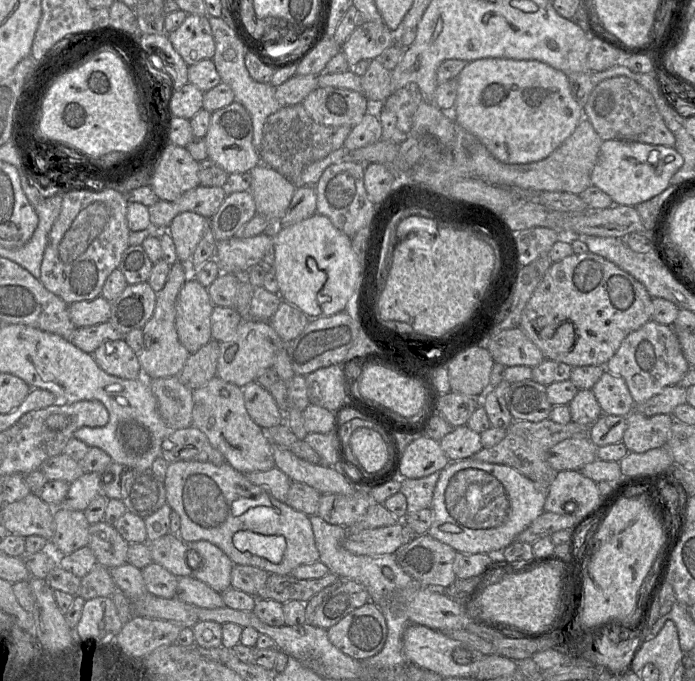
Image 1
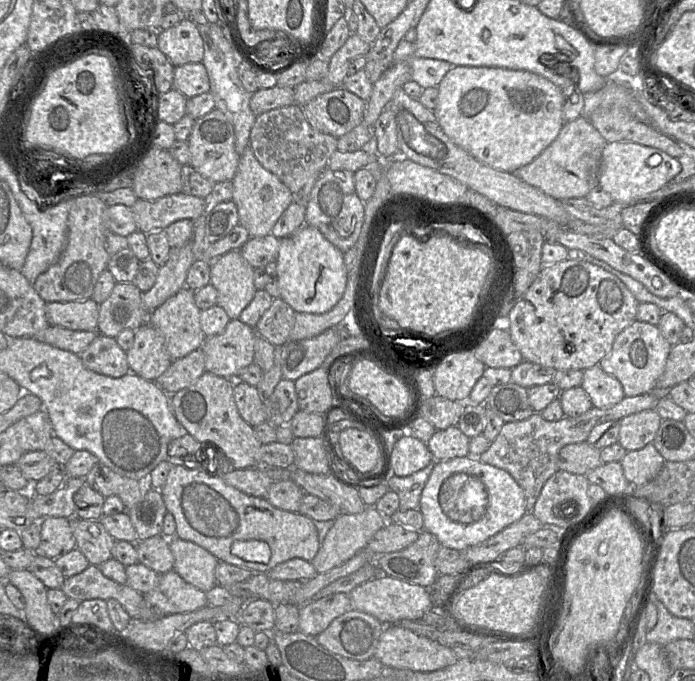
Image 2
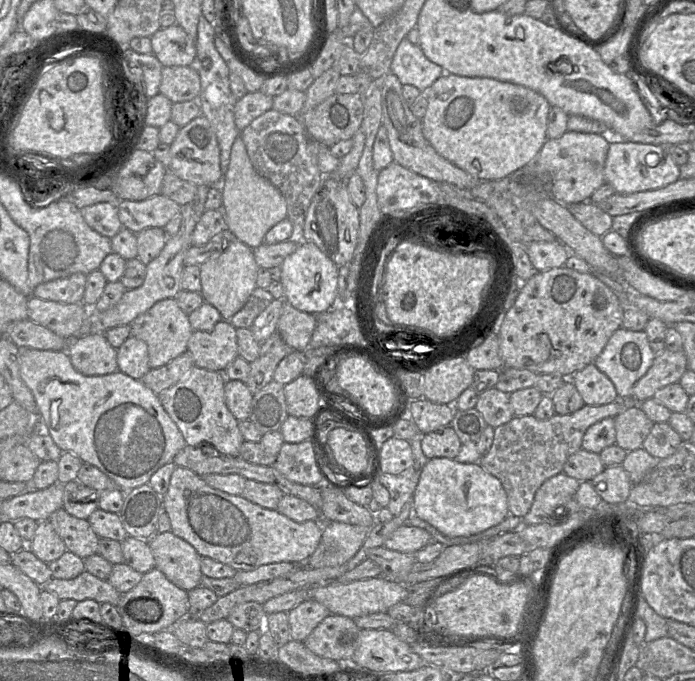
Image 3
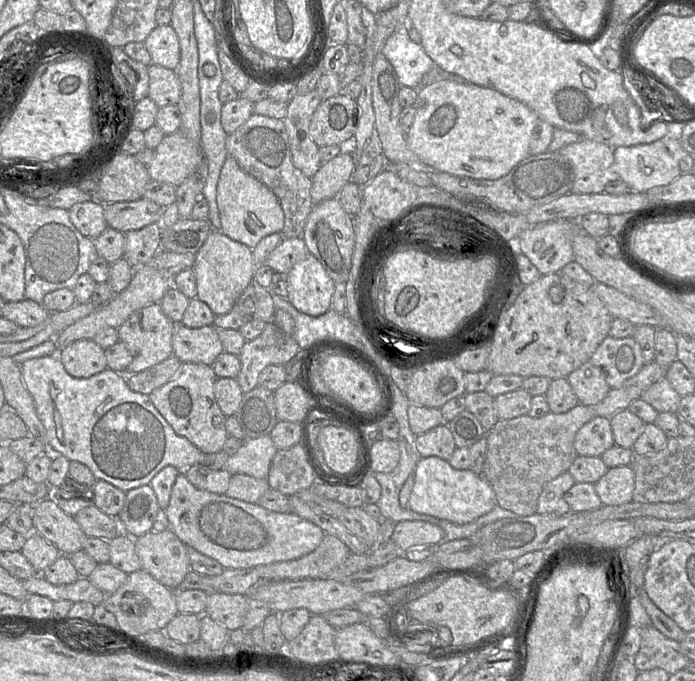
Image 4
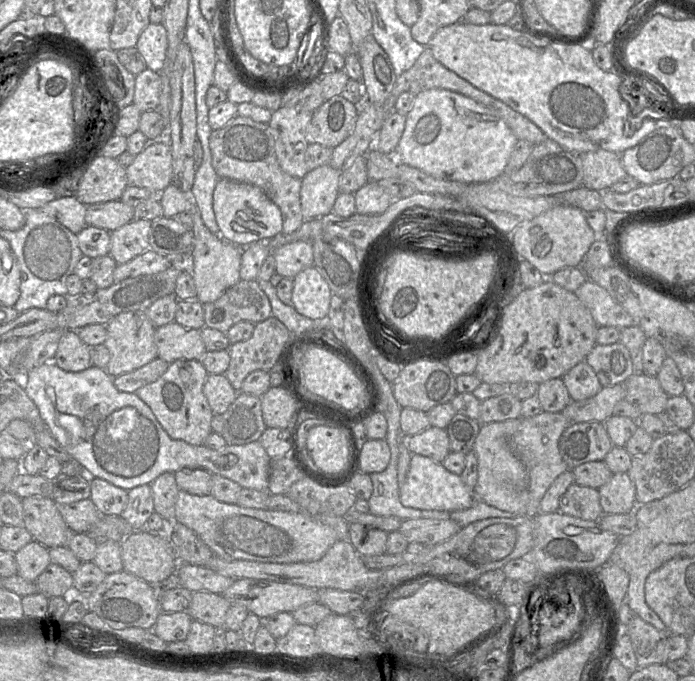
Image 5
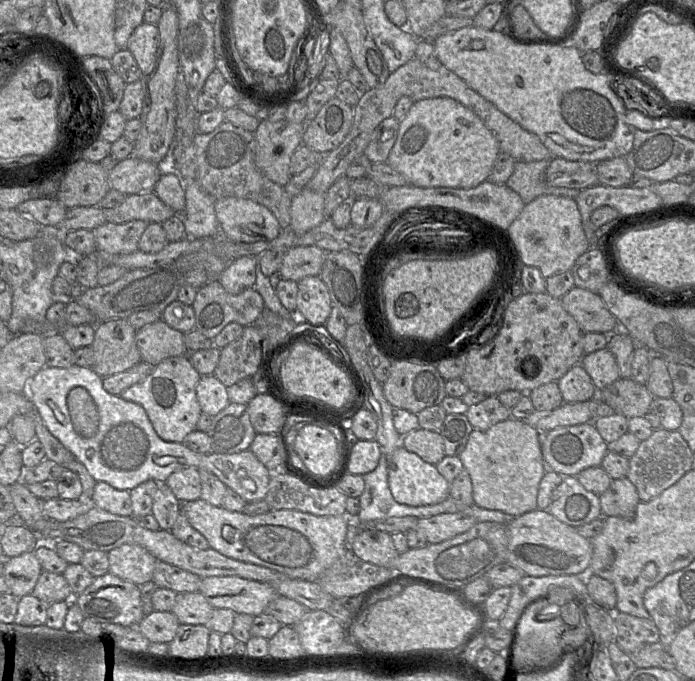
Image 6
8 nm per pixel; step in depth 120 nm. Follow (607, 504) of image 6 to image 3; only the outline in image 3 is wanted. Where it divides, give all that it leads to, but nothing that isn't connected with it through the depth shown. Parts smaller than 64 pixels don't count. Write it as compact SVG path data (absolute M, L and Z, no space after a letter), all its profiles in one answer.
M622 465L607 466L591 484L603 502L617 504L628 499L632 483Z

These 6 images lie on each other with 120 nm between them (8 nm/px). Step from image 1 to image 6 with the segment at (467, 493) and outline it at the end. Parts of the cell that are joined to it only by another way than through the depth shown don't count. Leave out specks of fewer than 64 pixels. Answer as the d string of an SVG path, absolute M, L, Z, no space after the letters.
M403 446L387 454L387 469L391 494L400 504L418 507L437 504L449 497L450 482L438 472L436 466L425 462Z

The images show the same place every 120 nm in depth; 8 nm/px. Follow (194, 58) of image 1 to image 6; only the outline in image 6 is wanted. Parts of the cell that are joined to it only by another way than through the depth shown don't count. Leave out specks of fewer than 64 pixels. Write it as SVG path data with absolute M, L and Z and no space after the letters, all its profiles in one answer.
M142 22L131 33L126 48L134 56L143 75L153 70L156 51L159 43L157 24Z

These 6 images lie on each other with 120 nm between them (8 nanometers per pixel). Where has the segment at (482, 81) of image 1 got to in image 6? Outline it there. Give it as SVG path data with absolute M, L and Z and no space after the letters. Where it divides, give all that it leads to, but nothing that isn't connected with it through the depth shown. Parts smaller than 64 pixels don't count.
M449 97L416 101L400 120L397 139L386 163L416 187L473 188L486 181L500 153L498 142L484 122L468 107Z

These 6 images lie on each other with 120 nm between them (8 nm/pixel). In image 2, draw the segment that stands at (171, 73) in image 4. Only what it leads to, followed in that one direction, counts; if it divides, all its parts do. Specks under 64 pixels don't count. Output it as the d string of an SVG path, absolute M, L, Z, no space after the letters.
M202 62L175 67L172 89L177 90L186 98L209 92L210 81Z

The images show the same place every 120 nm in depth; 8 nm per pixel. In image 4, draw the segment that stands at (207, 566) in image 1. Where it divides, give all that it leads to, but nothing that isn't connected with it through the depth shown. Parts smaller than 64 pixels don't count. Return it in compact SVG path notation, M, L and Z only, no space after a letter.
M169 528L161 532L149 531L134 540L142 570L162 585L176 591L191 570L188 547Z

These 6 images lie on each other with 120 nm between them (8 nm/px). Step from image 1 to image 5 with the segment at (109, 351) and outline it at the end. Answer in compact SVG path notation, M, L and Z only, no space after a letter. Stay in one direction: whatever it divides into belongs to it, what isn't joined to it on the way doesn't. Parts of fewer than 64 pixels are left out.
M65 330L52 362L68 372L86 370L92 366L90 346L81 340L77 331Z

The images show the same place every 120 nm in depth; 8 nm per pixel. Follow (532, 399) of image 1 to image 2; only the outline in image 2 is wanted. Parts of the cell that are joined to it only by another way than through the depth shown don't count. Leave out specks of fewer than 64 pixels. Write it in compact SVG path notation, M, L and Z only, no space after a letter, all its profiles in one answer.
M509 382L493 387L485 403L505 422L521 421L535 412L528 398L528 388Z

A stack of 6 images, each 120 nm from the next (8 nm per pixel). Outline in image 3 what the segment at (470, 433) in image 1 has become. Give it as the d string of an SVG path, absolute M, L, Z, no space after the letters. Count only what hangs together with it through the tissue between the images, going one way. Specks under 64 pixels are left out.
M451 425L421 436L421 448L428 459L434 457L454 459L461 446L462 442Z

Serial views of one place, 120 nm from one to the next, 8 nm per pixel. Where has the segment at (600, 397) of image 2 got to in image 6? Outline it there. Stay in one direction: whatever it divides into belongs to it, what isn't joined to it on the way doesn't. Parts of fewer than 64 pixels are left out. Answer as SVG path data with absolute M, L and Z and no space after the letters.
M580 362L572 366L557 383L564 403L589 401L597 396L597 389Z

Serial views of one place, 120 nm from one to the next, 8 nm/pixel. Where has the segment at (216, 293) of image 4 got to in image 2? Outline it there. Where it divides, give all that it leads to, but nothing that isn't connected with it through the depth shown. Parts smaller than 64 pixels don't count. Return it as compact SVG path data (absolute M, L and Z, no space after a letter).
M233 250L211 262L211 281L218 293L217 305L221 306L230 319L238 319L256 294L254 270L242 256L240 250Z

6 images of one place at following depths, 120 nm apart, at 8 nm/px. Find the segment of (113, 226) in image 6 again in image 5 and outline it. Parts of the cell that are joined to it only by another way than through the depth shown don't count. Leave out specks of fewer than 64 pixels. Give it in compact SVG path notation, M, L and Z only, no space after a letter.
M133 219L110 232L109 254L117 264L124 264L150 249L149 232L152 220Z

